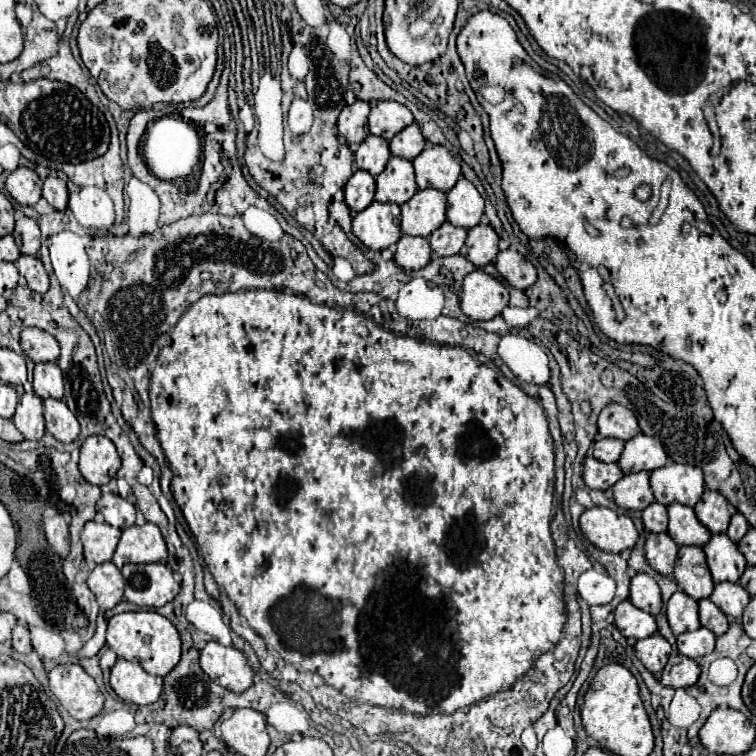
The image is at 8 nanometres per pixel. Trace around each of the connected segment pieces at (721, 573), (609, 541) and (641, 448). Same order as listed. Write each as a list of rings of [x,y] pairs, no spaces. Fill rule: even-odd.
[[[714,534],[710,542],[704,546],[704,554],[716,584],[738,582],[738,578],[746,568],[746,560],[742,552],[736,548],[732,540],[728,540],[726,534]]]
[[[604,506],[584,510],[580,516],[580,530],[594,546],[614,554],[632,550],[638,540],[632,518]]]
[[[636,434],[632,440],[628,440],[618,460],[624,474],[640,472],[640,470],[652,472],[656,468],[662,468],[666,462],[668,456],[662,448],[662,442],[646,434]]]

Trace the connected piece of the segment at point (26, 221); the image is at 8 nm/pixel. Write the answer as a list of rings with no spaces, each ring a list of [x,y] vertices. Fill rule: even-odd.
[[[22,216],[16,220],[14,238],[16,238],[16,244],[22,254],[36,256],[36,252],[40,250],[40,228],[38,228],[36,220],[32,220],[32,218]]]

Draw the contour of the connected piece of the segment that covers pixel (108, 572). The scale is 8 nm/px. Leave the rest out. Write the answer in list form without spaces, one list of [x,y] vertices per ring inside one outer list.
[[[104,562],[98,564],[88,576],[88,588],[94,592],[100,610],[106,612],[122,600],[124,578],[120,576],[120,570],[112,562]]]

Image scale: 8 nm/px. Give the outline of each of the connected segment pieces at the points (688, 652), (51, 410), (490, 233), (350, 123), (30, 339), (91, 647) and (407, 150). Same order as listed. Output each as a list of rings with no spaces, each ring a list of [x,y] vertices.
[[[698,628],[694,632],[684,632],[678,636],[678,652],[686,658],[698,660],[714,650],[716,636],[708,628]]]
[[[54,398],[44,400],[44,418],[46,418],[46,430],[56,440],[68,444],[78,438],[80,424],[74,412],[70,412],[70,408],[64,404],[64,400],[54,400]]]
[[[478,224],[478,226],[474,226],[474,228],[468,230],[466,248],[468,248],[466,258],[474,266],[482,268],[488,262],[492,262],[496,258],[496,254],[498,254],[498,234],[494,232],[492,226]]]
[[[356,100],[338,116],[338,132],[348,144],[360,144],[368,136],[368,102]]]
[[[24,328],[20,336],[20,346],[24,354],[34,362],[54,362],[60,356],[60,346],[56,338],[40,328]]]
[[[98,618],[98,628],[96,628],[94,636],[80,648],[76,658],[92,658],[92,656],[96,656],[100,652],[100,648],[106,644],[104,634],[106,634],[106,622],[104,622],[104,618]]]
[[[410,124],[390,140],[390,152],[392,152],[392,156],[414,160],[424,150],[424,144],[426,144],[426,140],[424,140],[420,128],[416,124]]]

